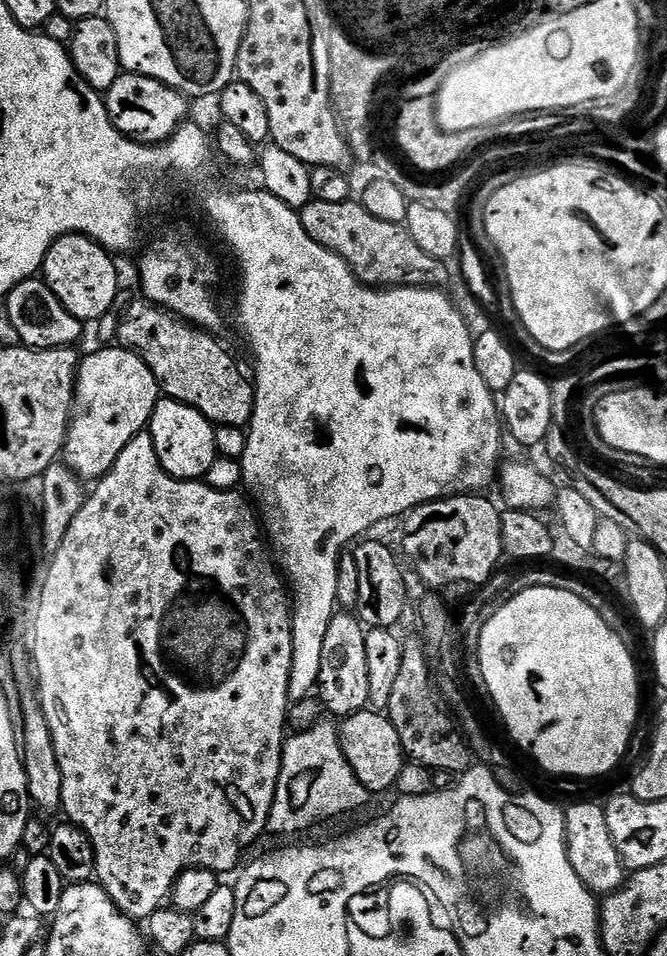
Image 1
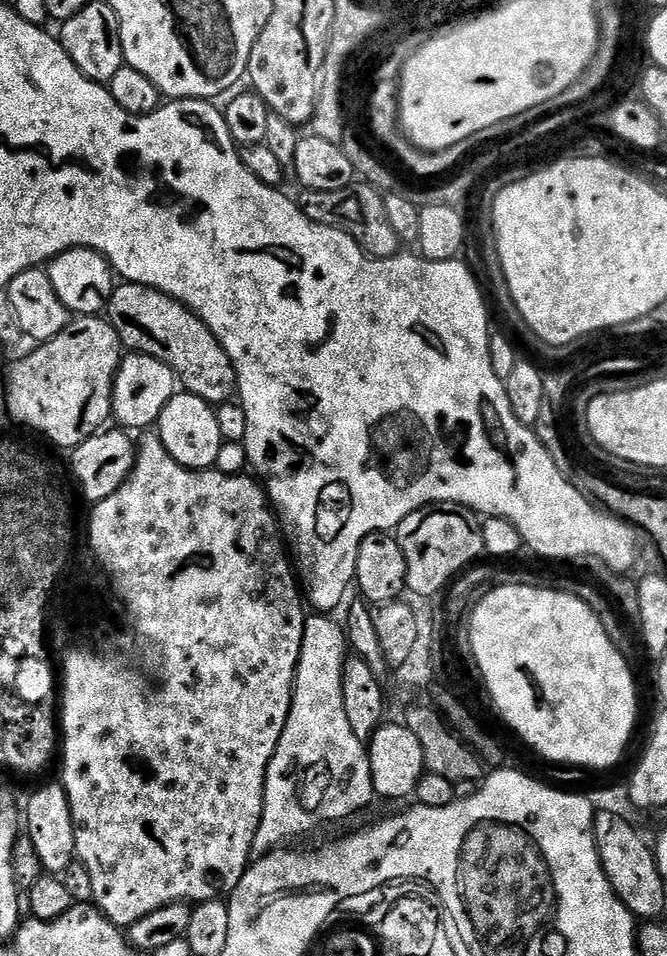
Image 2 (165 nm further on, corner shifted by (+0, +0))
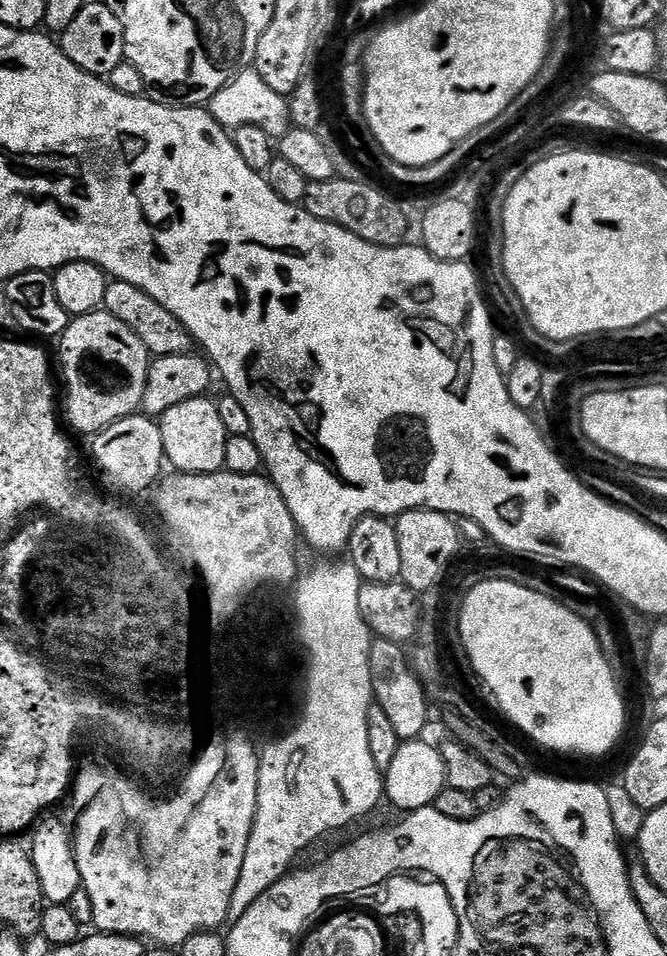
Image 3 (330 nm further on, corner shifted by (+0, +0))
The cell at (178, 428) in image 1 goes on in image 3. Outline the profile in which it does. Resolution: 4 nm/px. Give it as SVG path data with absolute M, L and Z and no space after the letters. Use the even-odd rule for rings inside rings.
M208 398L187 400L170 410L166 410L159 417L158 423L162 430L164 454L173 469L184 474L203 474L218 472L224 468L226 458L226 442L228 431L222 426L222 417L219 416L215 403Z

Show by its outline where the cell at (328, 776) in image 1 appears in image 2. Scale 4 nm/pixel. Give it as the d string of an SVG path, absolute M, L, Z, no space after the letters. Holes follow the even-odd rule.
M312 614L304 621L304 637L300 661L296 667L296 682L292 689L292 705L282 730L282 738L274 750L274 758L268 767L268 777L264 783L264 809L258 834L252 843L252 851L266 854L284 840L300 836L306 830L318 827L327 816L344 816L360 804L373 802L372 775L365 741L359 740L350 730L346 710L342 710L342 682L344 662L349 655L349 643L345 631L339 623L332 621L328 614Z

